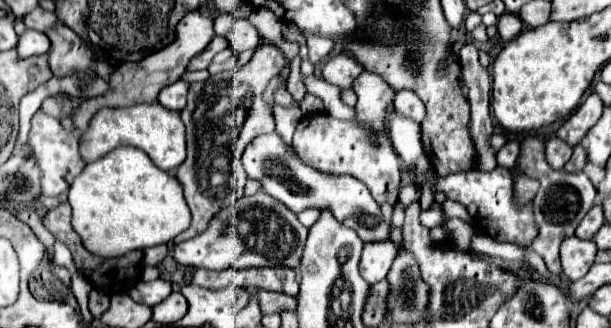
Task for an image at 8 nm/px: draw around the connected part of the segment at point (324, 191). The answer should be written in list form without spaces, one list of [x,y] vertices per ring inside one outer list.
[[[276,131],[258,135],[252,143],[248,143],[242,161],[248,177],[258,181],[266,195],[278,199],[290,211],[302,213],[312,207],[320,211],[330,211],[334,219],[340,219],[342,225],[354,229],[362,241],[390,237],[388,235],[390,225],[384,223],[380,205],[372,199],[368,187],[362,181],[350,175],[334,175],[334,173],[314,169],[312,165],[302,161],[300,155],[294,151],[294,147],[288,147]]]

